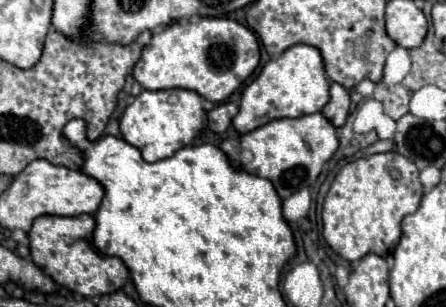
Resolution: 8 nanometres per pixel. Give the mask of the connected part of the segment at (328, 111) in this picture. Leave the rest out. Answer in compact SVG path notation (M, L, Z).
M336 82L330 84L330 100L328 104L322 108L322 114L332 120L334 126L342 126L348 118L348 110L350 110L350 96L348 90Z

